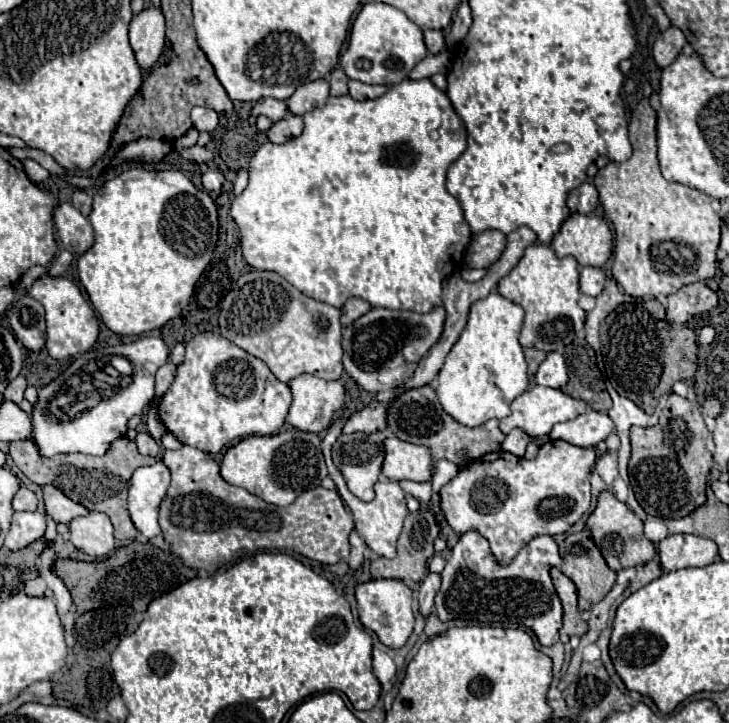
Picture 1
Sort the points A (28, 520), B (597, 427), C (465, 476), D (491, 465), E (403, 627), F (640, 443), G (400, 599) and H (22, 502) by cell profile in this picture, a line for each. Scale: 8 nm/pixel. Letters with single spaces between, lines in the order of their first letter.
A
B
C D
E G
F
H

